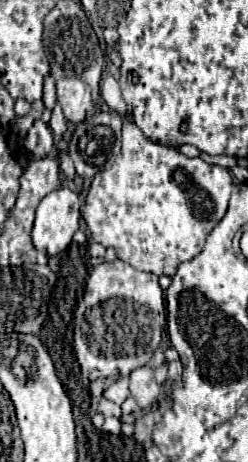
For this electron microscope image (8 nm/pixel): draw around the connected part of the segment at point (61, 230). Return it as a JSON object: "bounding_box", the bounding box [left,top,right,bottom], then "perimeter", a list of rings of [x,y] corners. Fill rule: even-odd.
{"bounding_box":[32,186,80,254],"perimeter":[[[68,186],[44,196],[36,208],[32,242],[44,254],[60,254],[72,242],[80,224],[80,198]]]}

